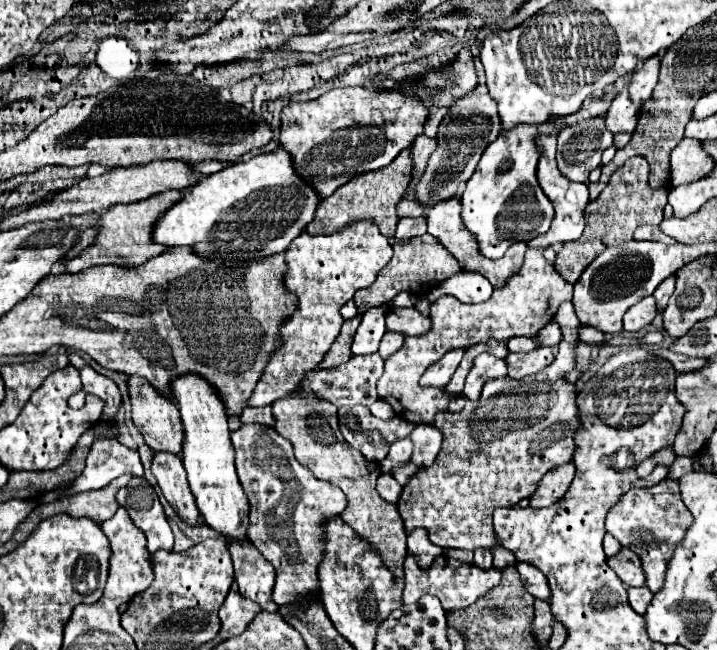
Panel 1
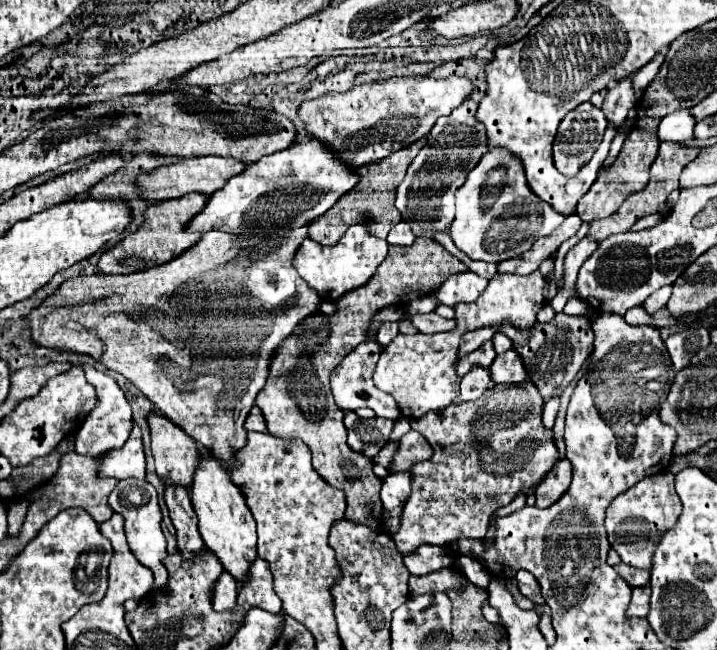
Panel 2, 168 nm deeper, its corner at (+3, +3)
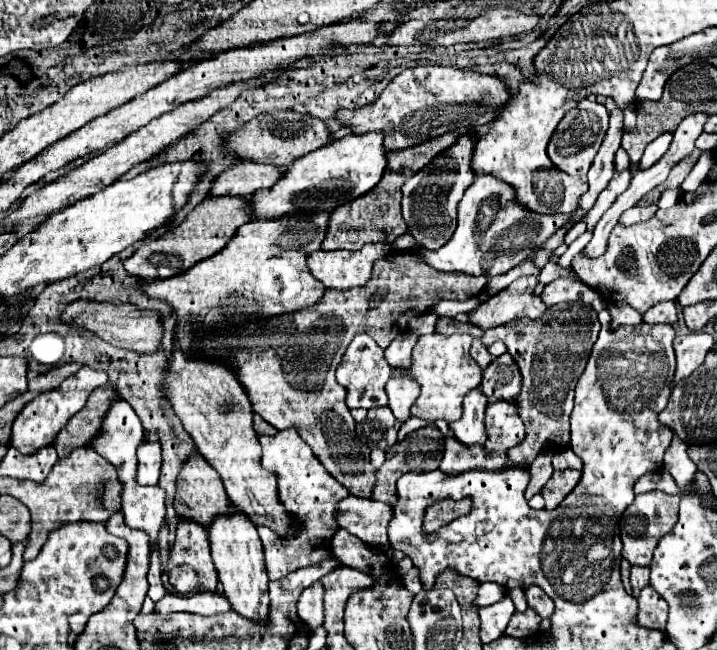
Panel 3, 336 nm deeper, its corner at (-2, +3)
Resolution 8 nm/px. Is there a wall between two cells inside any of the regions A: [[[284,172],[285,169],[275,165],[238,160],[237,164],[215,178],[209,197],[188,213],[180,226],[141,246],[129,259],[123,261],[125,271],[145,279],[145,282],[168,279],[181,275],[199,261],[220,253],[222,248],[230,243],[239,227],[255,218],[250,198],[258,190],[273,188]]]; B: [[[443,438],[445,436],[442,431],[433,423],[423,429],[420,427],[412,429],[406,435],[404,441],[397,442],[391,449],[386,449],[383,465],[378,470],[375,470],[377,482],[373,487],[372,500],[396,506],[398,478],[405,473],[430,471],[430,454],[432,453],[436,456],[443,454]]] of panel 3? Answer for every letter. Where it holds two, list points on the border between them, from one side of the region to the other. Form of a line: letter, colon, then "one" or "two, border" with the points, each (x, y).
A: two, border (210, 195), (241, 196), (248, 200)
B: one

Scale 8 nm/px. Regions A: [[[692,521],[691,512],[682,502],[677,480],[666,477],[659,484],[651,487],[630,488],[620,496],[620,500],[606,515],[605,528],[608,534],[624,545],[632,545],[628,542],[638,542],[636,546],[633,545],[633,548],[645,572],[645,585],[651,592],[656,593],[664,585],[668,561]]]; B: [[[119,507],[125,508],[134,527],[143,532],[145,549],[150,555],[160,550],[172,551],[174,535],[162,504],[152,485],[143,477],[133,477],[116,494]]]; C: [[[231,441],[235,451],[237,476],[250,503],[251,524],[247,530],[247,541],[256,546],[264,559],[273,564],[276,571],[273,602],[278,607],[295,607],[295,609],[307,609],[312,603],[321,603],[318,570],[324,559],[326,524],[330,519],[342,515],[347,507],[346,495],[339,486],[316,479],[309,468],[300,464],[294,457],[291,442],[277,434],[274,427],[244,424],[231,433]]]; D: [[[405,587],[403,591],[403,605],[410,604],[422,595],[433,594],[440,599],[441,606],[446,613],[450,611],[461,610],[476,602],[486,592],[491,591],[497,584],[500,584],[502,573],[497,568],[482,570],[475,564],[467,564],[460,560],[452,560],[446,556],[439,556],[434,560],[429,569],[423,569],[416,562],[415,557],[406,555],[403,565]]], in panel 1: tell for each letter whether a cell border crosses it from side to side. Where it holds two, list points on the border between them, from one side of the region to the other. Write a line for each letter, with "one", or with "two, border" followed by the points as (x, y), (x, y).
A: one
B: one
C: one
D: one

